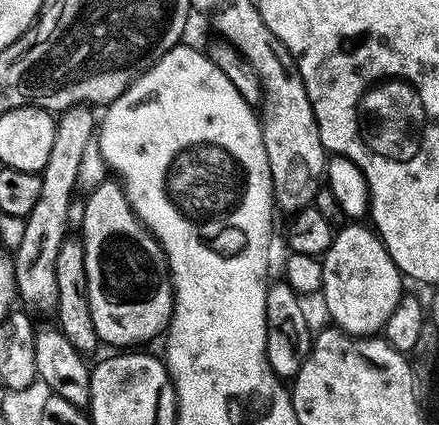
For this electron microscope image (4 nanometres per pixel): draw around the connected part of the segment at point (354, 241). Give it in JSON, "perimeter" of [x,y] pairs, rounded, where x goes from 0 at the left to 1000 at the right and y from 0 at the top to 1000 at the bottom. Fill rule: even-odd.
{"perimeter":[[[790,527],[761,544],[754,579],[733,600],[736,678],[731,704],[761,765],[790,786],[854,791],[895,744],[895,725],[923,689],[923,656],[886,602],[877,574],[843,529]]]}

